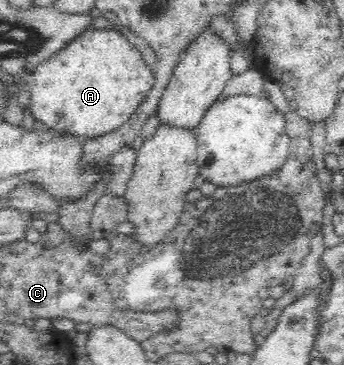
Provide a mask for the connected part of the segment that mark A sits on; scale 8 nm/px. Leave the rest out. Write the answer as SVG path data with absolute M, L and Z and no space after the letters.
M86 29L78 38L54 56L34 67L34 80L30 84L31 114L54 132L68 132L80 140L96 138L122 126L134 114L150 89L154 86L154 69L146 65L140 50L115 29Z

